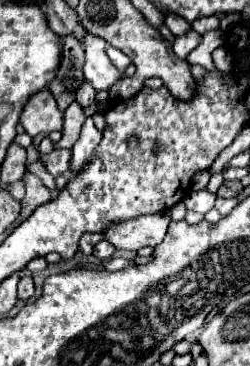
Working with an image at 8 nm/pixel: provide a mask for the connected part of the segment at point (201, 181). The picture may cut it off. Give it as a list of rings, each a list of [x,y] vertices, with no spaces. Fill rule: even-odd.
[[[208,170],[199,171],[194,175],[194,177],[192,177],[191,189],[193,191],[199,191],[205,189],[210,180],[210,177],[211,175],[208,172]]]

